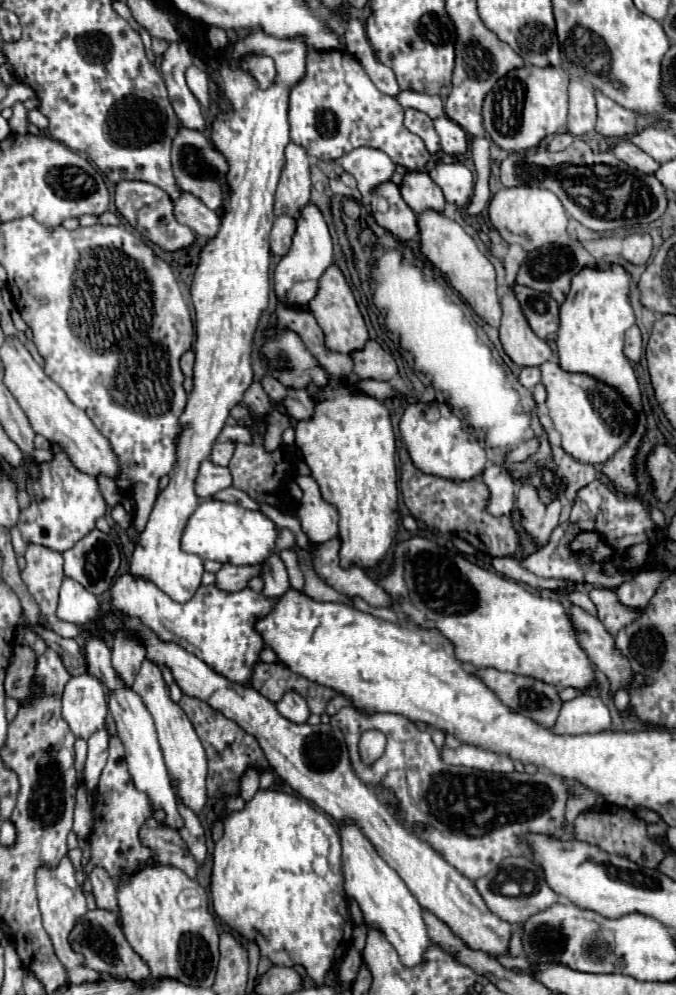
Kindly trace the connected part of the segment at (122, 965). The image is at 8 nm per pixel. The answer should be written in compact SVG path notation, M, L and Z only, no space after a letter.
M105 909L87 911L85 917L77 919L73 933L69 933L69 943L73 945L73 949L77 949L77 953L81 953L85 957L85 967L89 967L89 969L95 969L95 971L107 973L107 975L131 977L131 979L149 977L149 967L145 965L145 961L141 961L141 957L127 943L125 935L119 927L119 919L113 911L105 911Z

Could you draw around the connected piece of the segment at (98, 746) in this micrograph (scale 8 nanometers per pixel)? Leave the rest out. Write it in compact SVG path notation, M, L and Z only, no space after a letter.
M103 727L99 729L97 733L93 733L89 739L87 739L87 745L89 745L89 751L87 751L87 763L85 763L85 783L89 787L89 791L93 791L99 783L99 777L101 777L101 771L107 763L107 747L109 747L109 729Z

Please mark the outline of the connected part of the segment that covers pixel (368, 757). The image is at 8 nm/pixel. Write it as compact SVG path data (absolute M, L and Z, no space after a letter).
M369 729L361 735L359 739L359 755L361 761L365 761L365 765L371 765L373 761L377 761L385 751L385 735L377 729Z

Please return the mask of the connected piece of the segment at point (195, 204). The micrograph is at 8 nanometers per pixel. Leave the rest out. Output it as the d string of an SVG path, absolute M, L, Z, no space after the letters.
M181 191L181 197L173 203L173 211L177 221L181 221L183 225L191 227L195 233L203 235L203 237L213 237L219 229L219 215L215 211L211 211L209 207L203 205L201 199L193 197L191 193Z

